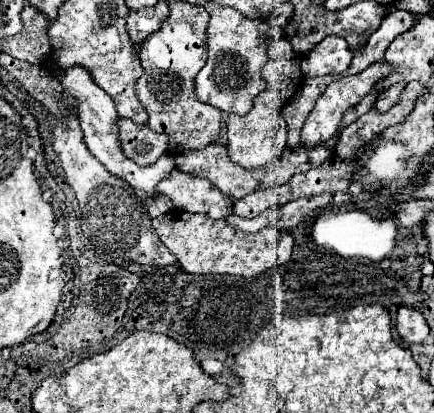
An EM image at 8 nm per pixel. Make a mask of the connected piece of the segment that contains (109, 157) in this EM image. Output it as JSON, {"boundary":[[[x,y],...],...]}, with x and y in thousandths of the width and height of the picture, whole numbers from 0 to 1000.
{"boundary":[[[168,162],[164,172],[145,172],[141,177],[141,201],[145,211],[159,220],[159,230],[177,235],[182,240],[182,298],[187,298],[187,312],[191,312],[191,327],[196,327],[196,346],[200,346],[200,361],[237,395],[237,404],[283,433],[288,443],[297,443],[316,467],[325,467],[329,477],[339,482],[357,482],[366,477],[362,467],[362,448],[366,438],[385,433],[389,419],[399,414],[403,404],[403,390],[399,390],[399,375],[380,370],[371,375],[353,400],[343,404],[320,404],[316,395],[306,395],[302,385],[293,385],[283,375],[283,361],[279,361],[279,337],[274,337],[274,312],[270,312],[270,269],[265,269],[265,249],[256,240],[251,225],[242,225],[205,182],[205,172],[187,167],[187,162]]]}

